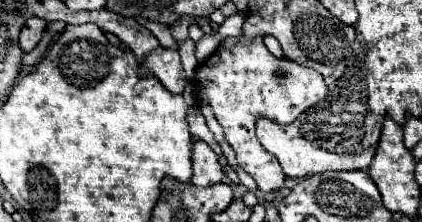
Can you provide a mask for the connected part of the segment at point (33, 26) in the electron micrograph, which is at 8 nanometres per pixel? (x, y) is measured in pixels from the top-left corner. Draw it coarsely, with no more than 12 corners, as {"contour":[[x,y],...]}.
{"contour":[[29,18],[21,28],[19,46],[31,52],[37,46],[47,22]]}

